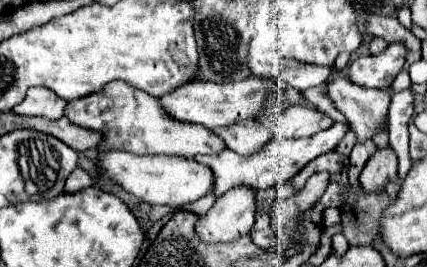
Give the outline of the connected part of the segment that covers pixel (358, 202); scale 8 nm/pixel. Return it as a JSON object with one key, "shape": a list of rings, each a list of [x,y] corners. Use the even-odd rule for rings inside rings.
{"shape":[[[348,187],[346,203],[342,211],[344,235],[350,245],[370,245],[380,237],[380,219],[386,207],[392,205],[392,199],[386,193],[354,193]]]}

